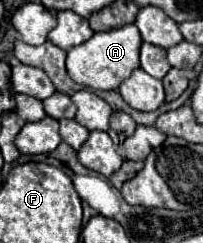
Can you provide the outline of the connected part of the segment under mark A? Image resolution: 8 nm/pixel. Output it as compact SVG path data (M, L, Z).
M127 24L109 32L97 32L93 38L67 52L67 72L77 84L89 86L93 90L117 90L121 82L139 68L141 42L143 40L135 24Z

